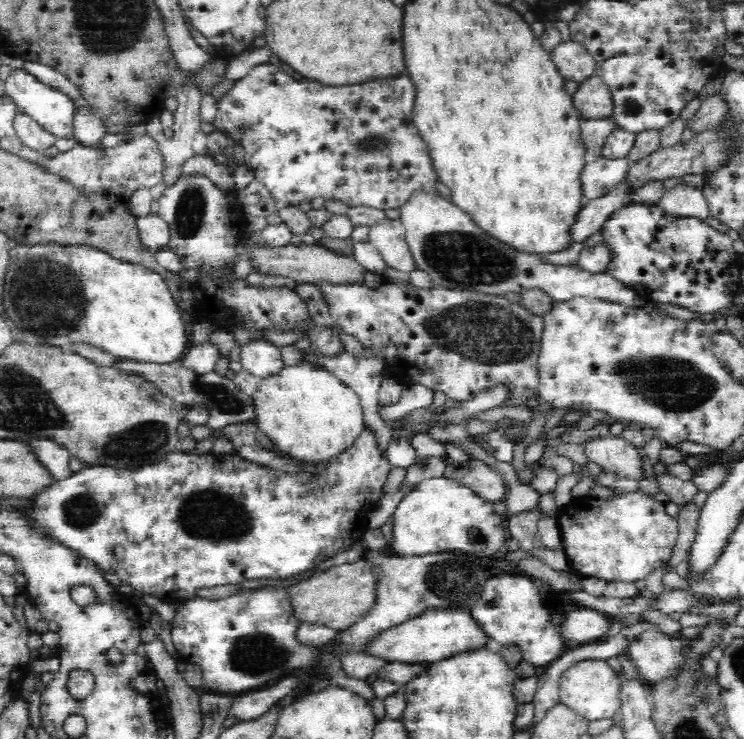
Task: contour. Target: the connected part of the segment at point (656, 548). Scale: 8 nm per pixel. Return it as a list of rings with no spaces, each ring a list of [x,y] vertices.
[[[641,491],[620,493],[611,499],[576,497],[559,509],[563,551],[571,568],[580,576],[596,577],[607,582],[633,583],[644,580],[664,562],[671,559],[672,548],[677,543],[679,526],[677,520],[666,513],[664,503],[659,503]]]

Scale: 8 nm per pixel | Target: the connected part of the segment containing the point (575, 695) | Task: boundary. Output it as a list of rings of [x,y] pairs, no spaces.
[[[606,660],[578,661],[560,676],[559,702],[569,706],[588,721],[612,718],[620,708],[620,681]]]

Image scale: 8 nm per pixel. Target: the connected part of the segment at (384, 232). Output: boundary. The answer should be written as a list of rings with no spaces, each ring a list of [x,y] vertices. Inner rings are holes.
[[[385,216],[369,226],[368,238],[370,244],[378,249],[387,266],[409,273],[416,266],[405,234],[406,229],[400,219],[390,219]]]

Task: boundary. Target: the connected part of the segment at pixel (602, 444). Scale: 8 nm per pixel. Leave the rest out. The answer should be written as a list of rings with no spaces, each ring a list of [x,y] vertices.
[[[608,436],[585,445],[589,462],[596,462],[604,472],[612,472],[620,478],[634,482],[646,480],[642,454],[638,448],[619,436]]]

